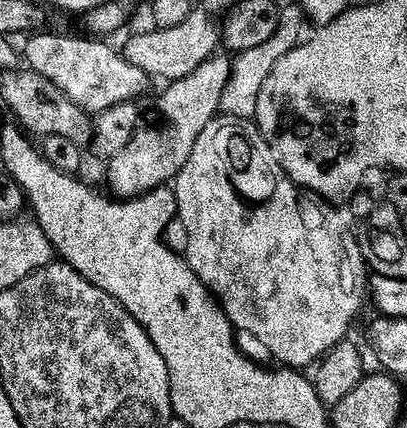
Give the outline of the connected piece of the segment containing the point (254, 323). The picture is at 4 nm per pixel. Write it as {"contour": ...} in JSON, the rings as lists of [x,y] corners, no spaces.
{"contour":[[[215,119],[203,132],[197,136],[193,150],[184,166],[175,178],[172,186],[173,194],[177,200],[176,220],[181,221],[185,228],[185,250],[183,256],[189,262],[191,271],[205,284],[205,288],[212,293],[213,297],[220,305],[221,310],[227,315],[227,319],[232,323],[235,330],[235,340],[237,348],[244,353],[251,361],[258,363],[269,363],[274,361],[274,366],[284,367],[294,371],[308,370],[308,365],[316,366],[318,362],[332,352],[341,342],[344,342],[350,335],[349,328],[353,325],[353,320],[361,313],[365,301],[367,305],[367,277],[365,281],[365,267],[367,271],[367,257],[355,249],[349,253],[342,253],[341,245],[345,244],[351,233],[349,225],[336,213],[332,204],[318,199],[314,194],[304,190],[300,185],[296,185],[292,179],[285,174],[279,159],[273,154],[273,149],[265,142],[261,130],[253,123],[226,123],[224,120]]]}

